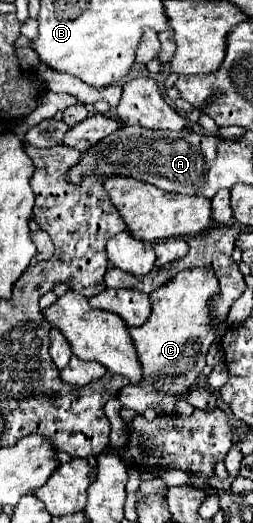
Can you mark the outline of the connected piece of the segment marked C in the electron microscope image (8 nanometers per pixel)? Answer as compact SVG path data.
M207 268L181 270L171 282L151 294L151 316L139 328L129 328L129 336L135 344L139 364L143 368L143 378L137 384L127 384L119 390L117 398L125 408L135 412L145 412L147 408L159 410L165 398L159 388L165 388L165 382L159 382L161 376L177 376L177 394L181 396L191 388L205 366L205 354L215 342L213 320L209 314L209 298L219 292L217 278Z

